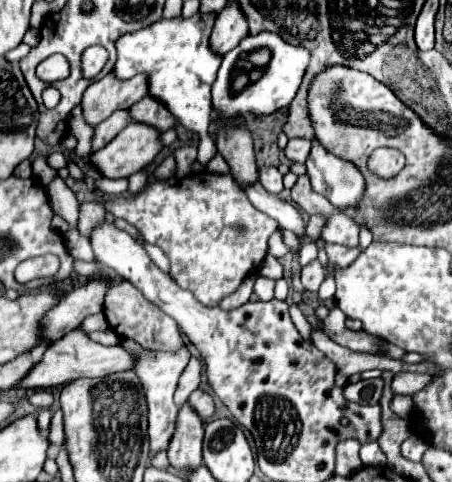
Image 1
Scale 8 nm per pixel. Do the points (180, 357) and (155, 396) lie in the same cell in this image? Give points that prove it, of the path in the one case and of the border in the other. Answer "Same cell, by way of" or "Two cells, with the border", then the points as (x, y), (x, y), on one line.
Same cell, by way of (167, 375)

